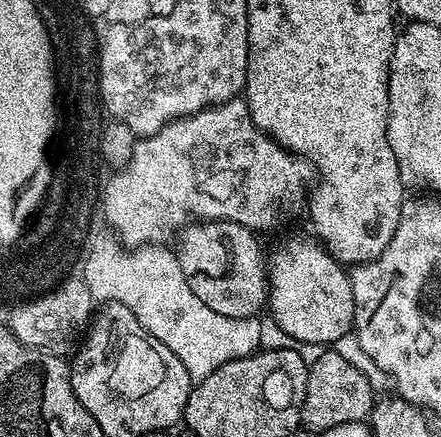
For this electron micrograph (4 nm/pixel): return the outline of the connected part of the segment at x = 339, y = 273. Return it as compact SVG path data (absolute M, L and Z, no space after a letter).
M313 237L310 238L286 238L271 252L271 254L269 251L268 310L271 310L271 312L274 313L275 324L278 325L288 337L295 338L298 342L326 342L322 344L332 344L336 340L339 340L340 336L351 333L354 329L354 297L352 296L352 284L350 283L350 275L344 269L343 263L339 262L337 258L332 257L332 255L326 251L325 245L319 244Z

